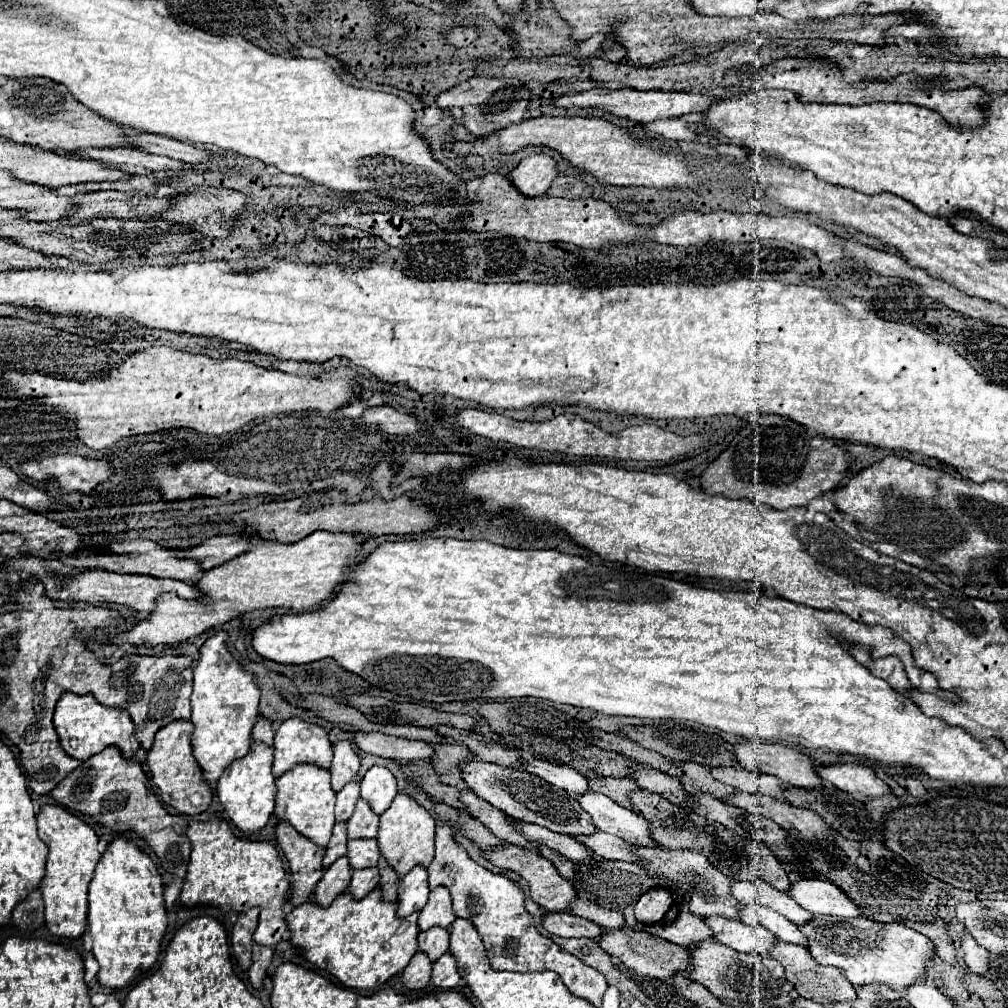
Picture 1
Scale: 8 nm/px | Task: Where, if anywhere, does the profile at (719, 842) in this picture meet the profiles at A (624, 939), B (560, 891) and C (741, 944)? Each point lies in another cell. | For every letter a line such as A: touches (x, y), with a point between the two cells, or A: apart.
A: apart
B: apart
C: apart

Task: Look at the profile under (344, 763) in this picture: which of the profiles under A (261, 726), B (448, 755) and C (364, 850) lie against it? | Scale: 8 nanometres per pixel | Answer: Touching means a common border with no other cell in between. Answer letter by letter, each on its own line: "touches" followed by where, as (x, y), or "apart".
A: apart
B: apart
C: apart

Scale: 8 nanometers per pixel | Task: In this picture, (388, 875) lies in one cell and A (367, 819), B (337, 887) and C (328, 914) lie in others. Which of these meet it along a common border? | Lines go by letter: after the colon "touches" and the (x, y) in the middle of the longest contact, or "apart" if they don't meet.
A: apart
B: apart
C: touches (382, 895)

